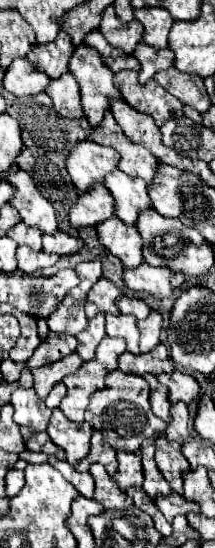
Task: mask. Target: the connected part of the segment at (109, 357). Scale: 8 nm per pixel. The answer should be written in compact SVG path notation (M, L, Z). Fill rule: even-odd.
M104 337L96 349L96 357L80 365L74 375L66 375L66 397L60 401L60 411L74 423L84 423L84 411L90 395L102 389L104 377L118 369L118 357L126 351L124 339Z

